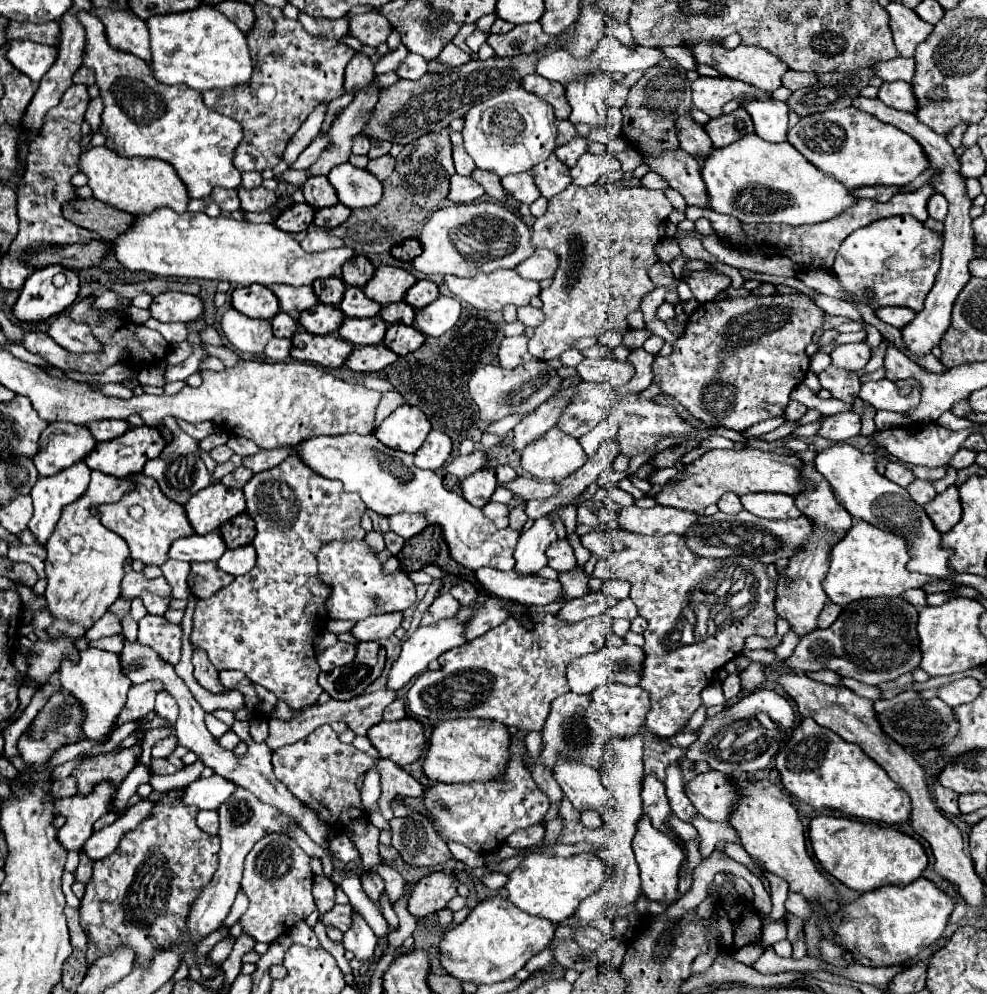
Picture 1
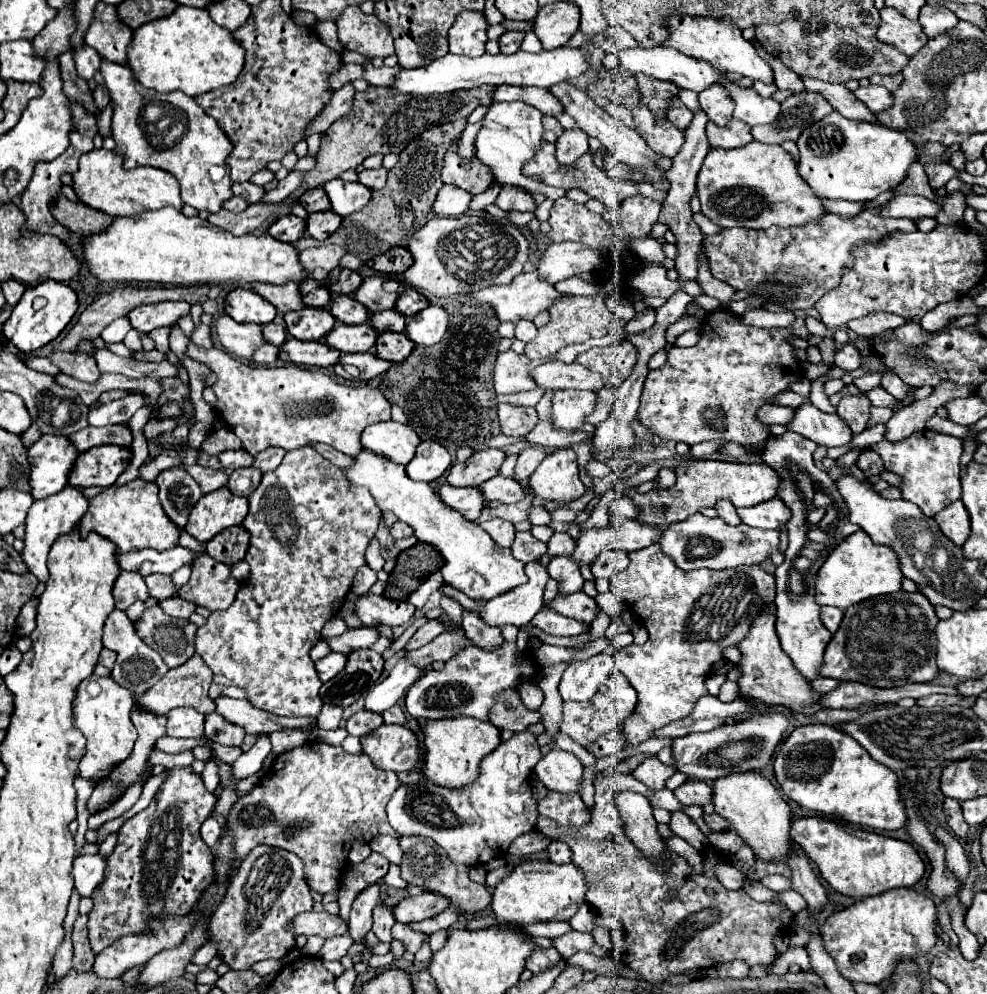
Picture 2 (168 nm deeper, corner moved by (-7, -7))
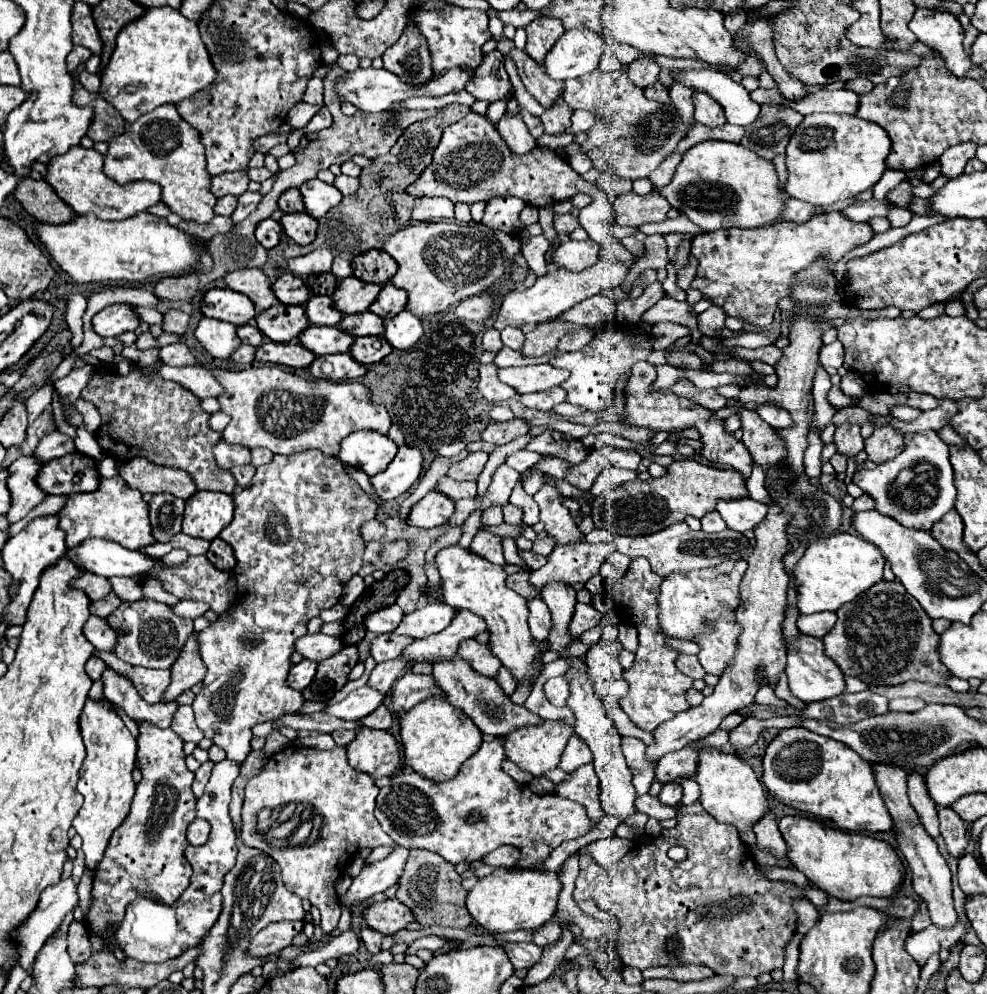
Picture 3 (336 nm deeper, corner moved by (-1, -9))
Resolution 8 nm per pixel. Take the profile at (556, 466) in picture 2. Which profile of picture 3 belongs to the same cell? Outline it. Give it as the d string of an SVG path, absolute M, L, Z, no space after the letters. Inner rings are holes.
M546 480L542 488L534 494L534 500L540 506L540 520L544 522L544 532L548 538L556 542L556 546L582 542L584 534L578 530L578 526L570 516L570 510L562 506L560 498L562 494L554 488L554 484Z

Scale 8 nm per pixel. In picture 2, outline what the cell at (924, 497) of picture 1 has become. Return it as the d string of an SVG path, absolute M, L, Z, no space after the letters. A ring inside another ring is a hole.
M922 430L904 438L904 442L882 440L874 444L872 450L882 456L886 470L906 478L900 486L902 498L916 504L926 516L936 516L942 508L960 498L960 458L964 450L962 438Z

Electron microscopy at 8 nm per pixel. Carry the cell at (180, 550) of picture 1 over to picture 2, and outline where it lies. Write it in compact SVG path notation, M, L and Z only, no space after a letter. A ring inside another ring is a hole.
M176 546L172 550L132 550L128 554L118 554L118 564L122 570L134 570L142 576L160 572L160 574L172 574L178 568L192 564L200 554L182 546Z

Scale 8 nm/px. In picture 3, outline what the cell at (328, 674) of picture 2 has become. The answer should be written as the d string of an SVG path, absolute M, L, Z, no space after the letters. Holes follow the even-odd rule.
M302 660L300 664L294 664L294 668L290 670L290 676L288 676L286 682L294 690L304 690L314 680L314 670L316 670L316 662Z

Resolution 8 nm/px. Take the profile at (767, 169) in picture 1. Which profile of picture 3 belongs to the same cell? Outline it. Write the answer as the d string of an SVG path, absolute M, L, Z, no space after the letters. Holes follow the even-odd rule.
M704 142L692 146L678 164L670 184L660 188L658 192L664 196L672 208L680 210L684 216L688 216L696 226L702 228L702 232L712 232L718 228L758 228L764 224L774 224L780 220L782 212L782 190L778 188L778 176L772 162L766 162L758 158L752 150L744 148L742 144L730 144L730 142Z

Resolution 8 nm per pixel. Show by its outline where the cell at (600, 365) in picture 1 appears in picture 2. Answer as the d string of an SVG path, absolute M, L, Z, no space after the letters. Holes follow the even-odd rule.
M544 362L536 370L532 370L532 376L538 386L544 390L566 390L566 388L580 388L580 390L592 390L598 392L604 388L604 382L600 374L580 366L580 364L566 364L566 362Z

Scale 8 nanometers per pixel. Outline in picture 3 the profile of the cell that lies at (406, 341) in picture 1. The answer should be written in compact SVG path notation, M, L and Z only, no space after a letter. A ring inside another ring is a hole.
M364 336L364 338L354 338L354 344L350 346L350 354L356 362L370 366L374 362L380 362L384 356L390 352L390 344L382 336Z

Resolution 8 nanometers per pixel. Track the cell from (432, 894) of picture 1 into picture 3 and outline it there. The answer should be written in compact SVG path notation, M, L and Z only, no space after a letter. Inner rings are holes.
M396 898L384 900L380 904L370 904L362 912L362 918L364 918L364 926L370 926L380 934L394 934L402 930L406 924L414 922L410 908L400 904Z

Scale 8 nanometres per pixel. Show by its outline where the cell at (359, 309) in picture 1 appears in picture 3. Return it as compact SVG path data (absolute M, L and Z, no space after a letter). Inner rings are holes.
M310 296L304 304L304 312L308 322L318 326L336 326L342 318L342 314L334 308L330 296Z

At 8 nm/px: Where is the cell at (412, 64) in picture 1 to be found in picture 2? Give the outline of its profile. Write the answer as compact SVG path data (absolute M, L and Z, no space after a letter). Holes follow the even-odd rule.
M370 62L364 64L364 68L366 68L364 78L366 78L372 86L390 86L390 84L392 84L392 78L396 78L396 74L398 74L400 70L404 70L402 66L394 66L394 68L382 66L382 68L376 68L376 66L372 66Z

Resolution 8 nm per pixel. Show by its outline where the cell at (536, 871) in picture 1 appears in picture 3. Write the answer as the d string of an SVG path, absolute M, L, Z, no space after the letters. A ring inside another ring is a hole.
M498 868L490 876L480 878L476 886L468 892L466 910L488 932L534 930L554 916L560 890L562 884L556 872Z

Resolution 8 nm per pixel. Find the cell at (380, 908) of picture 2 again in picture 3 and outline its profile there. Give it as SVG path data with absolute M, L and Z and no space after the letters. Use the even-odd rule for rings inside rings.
M362 926L360 940L362 940L364 948L366 948L370 954L378 954L378 952L380 952L380 944L382 944L382 936L380 936L380 932L374 932L372 928Z

